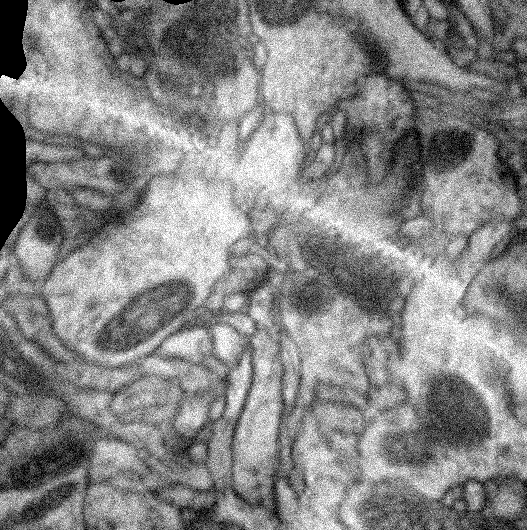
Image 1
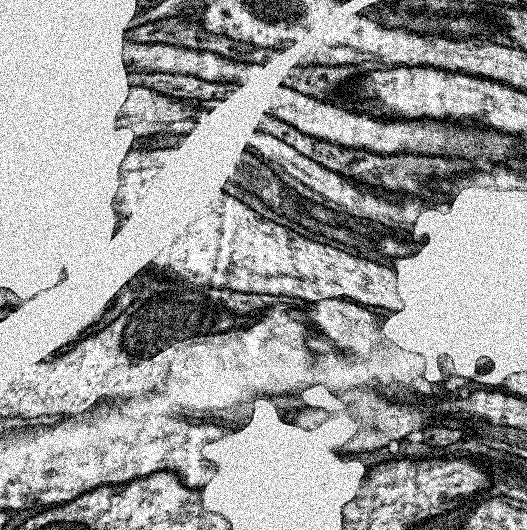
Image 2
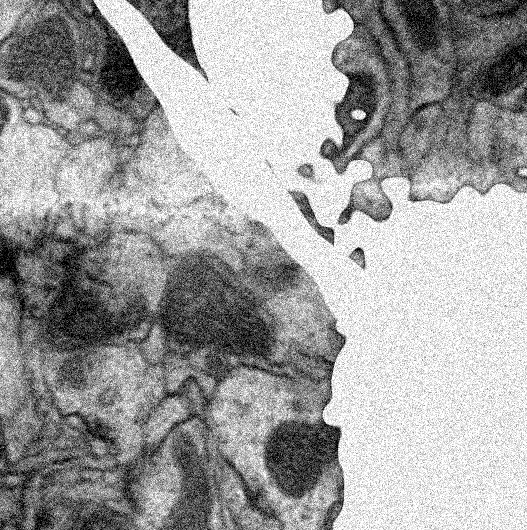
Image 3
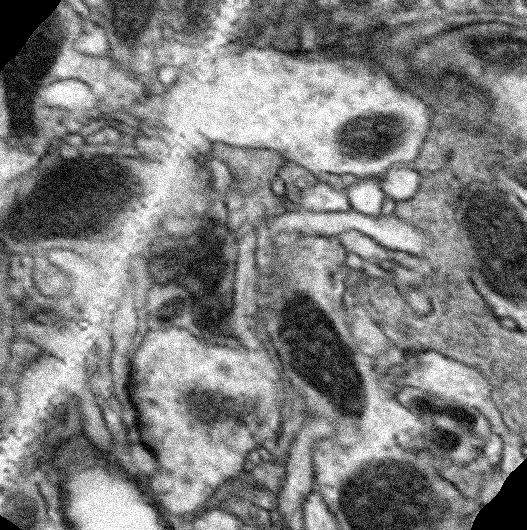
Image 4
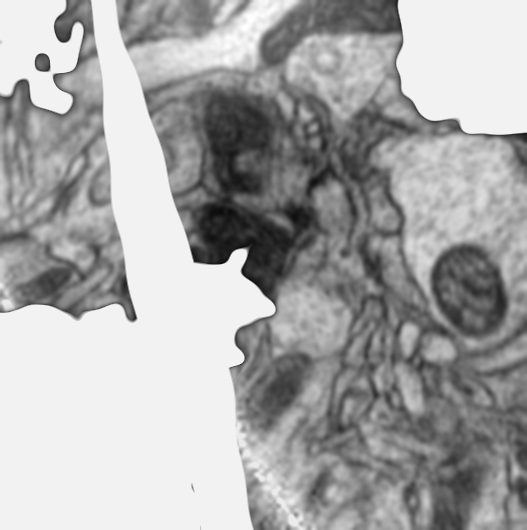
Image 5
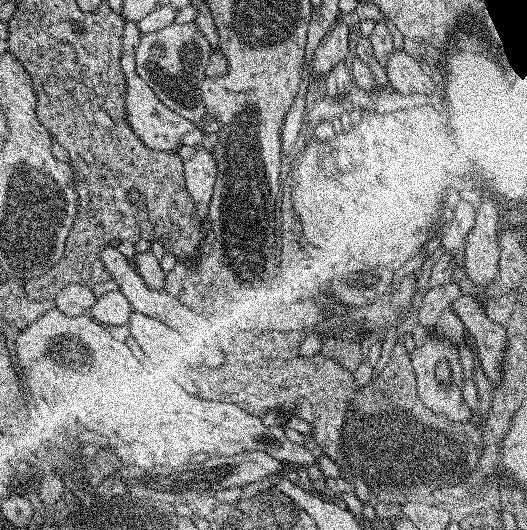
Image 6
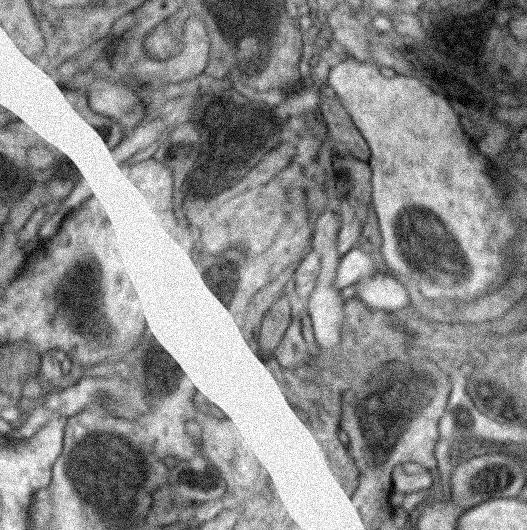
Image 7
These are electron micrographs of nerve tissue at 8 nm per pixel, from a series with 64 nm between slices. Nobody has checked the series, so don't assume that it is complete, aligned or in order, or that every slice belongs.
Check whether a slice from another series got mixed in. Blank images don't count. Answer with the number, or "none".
2

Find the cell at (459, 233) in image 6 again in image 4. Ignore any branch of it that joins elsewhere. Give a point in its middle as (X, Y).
(113, 410)

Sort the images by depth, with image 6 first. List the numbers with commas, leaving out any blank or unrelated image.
6, 4, 7, 5, 3, 1

